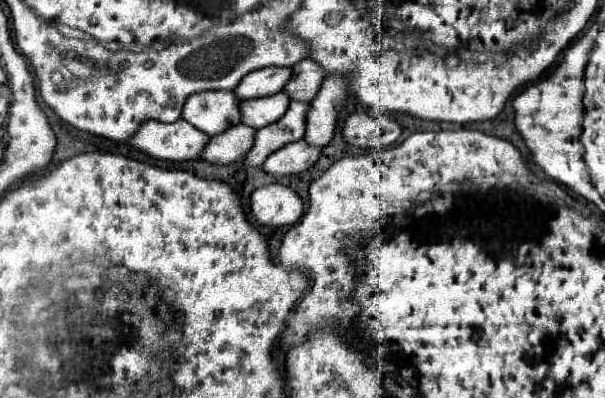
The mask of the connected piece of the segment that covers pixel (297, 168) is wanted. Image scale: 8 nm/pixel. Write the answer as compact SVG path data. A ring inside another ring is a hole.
M299 140L299 142L293 142L289 146L283 146L281 150L273 152L265 160L261 170L275 178L301 174L301 172L309 170L319 160L319 154L321 154L321 148L307 146L305 140Z

